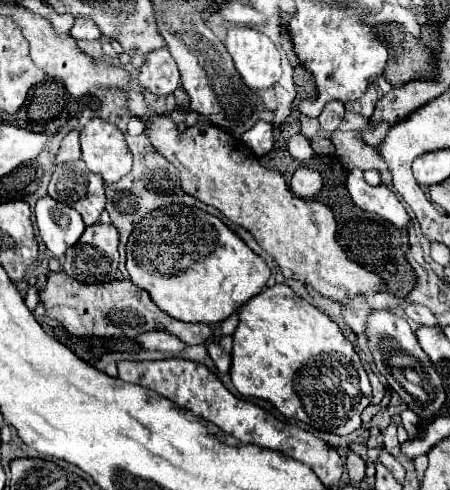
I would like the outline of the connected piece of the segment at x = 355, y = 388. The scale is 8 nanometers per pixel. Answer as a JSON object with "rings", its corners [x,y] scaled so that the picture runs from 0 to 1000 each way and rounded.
{"rings":[[[611,580],[562,604],[531,629],[531,661],[518,678],[513,780],[540,808],[598,816],[629,849],[660,853],[700,878],[771,890],[802,869],[802,841],[824,824],[824,780],[758,669],[656,600],[638,580]]]}

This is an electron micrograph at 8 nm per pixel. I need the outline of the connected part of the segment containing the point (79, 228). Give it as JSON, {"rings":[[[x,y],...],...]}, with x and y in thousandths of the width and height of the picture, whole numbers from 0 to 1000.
{"rings":[[[96,400],[82,408],[78,449],[87,482],[127,527],[140,522],[144,510],[158,506],[189,469],[180,437],[113,400]]]}

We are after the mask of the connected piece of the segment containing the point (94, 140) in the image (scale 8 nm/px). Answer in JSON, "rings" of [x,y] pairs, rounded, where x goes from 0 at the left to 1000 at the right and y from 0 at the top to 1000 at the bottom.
{"rings":[[[198,245],[184,257],[184,265],[180,265],[180,310],[184,310],[184,331],[193,335],[193,343],[211,355],[224,355],[233,376],[260,371],[264,363],[273,363],[291,347],[291,310],[282,302],[273,269],[260,257],[238,253],[229,245]]]}

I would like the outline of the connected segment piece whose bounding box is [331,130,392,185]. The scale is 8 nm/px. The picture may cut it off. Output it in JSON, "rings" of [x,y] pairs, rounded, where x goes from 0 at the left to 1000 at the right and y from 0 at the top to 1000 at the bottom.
{"rings":[[[758,269],[736,273],[736,290],[749,302],[749,322],[767,343],[802,343],[802,347],[842,347],[847,369],[856,378],[871,371],[869,351],[847,314],[807,286],[802,269]]]}

